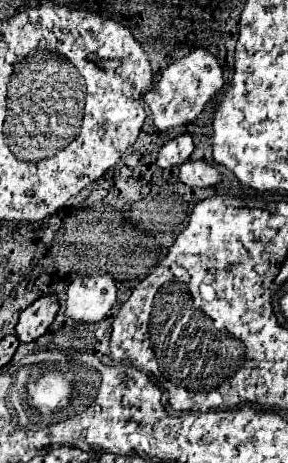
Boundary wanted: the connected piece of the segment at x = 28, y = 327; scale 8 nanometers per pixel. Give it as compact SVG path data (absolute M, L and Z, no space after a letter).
M44 295L44 297L36 299L28 309L24 309L24 313L20 313L20 319L16 325L18 339L28 343L28 341L34 341L40 335L44 335L48 331L48 327L52 325L58 309L60 309L60 305L58 305L56 295Z

